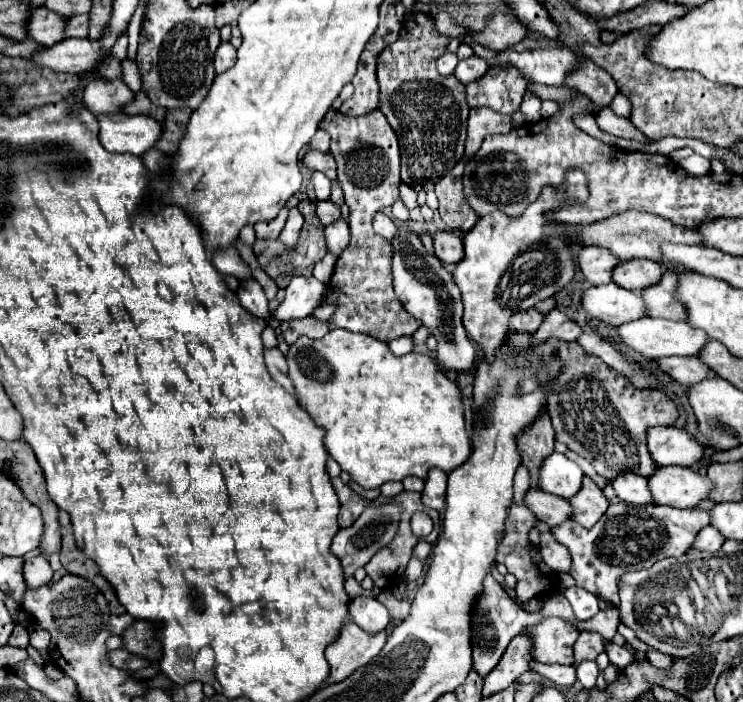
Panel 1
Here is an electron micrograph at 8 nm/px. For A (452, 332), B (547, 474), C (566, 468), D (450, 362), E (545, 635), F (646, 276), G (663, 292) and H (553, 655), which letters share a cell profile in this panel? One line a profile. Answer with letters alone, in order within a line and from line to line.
A D
B C
E H
F
G

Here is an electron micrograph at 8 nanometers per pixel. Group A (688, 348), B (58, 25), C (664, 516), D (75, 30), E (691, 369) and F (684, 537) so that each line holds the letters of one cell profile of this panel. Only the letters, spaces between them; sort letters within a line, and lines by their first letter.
A
B
C F
D
E

